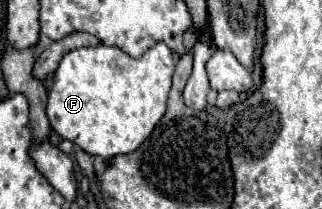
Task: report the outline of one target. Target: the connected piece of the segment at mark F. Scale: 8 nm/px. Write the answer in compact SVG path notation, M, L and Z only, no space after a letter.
M163 42L155 44L139 60L105 44L73 50L63 56L55 72L47 100L47 118L61 138L71 140L87 154L103 158L129 154L161 122L173 72L173 52Z

